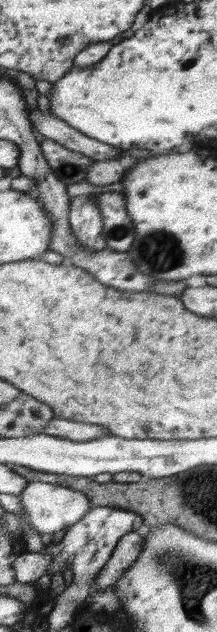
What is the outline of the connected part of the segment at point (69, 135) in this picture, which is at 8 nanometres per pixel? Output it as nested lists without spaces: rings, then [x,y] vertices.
[[[30,109],[30,119],[33,127],[46,139],[55,141],[69,150],[75,150],[89,159],[115,159],[119,161],[119,155],[123,153],[119,147],[111,147],[107,143],[95,141],[95,139],[83,135],[83,133],[79,133],[79,130],[67,125],[64,120],[54,117],[52,114],[43,114],[39,109],[37,111]]]

